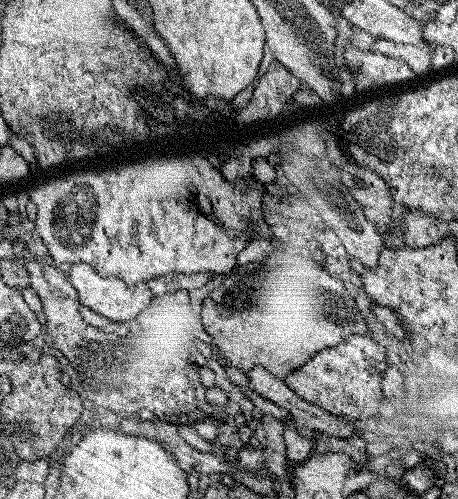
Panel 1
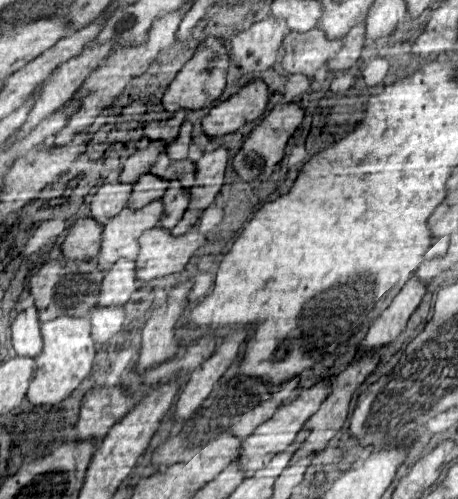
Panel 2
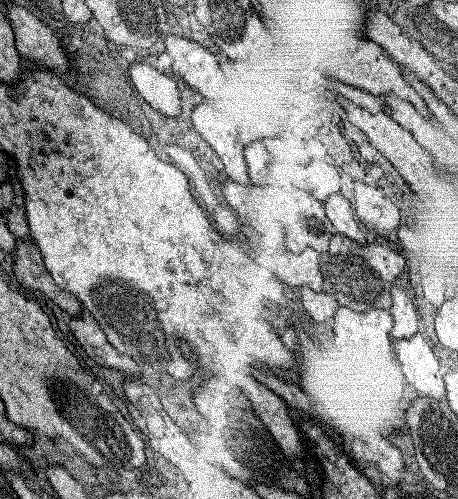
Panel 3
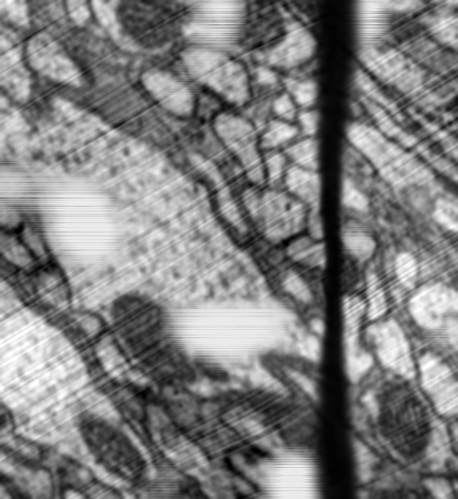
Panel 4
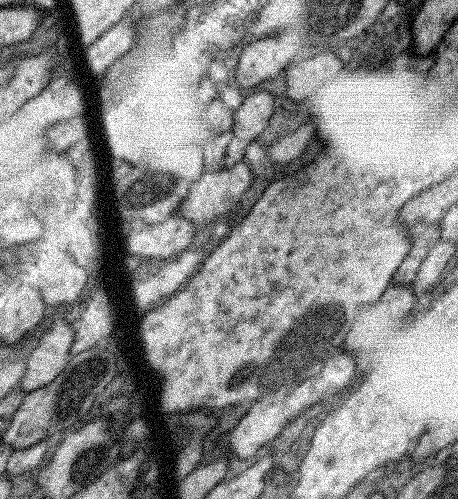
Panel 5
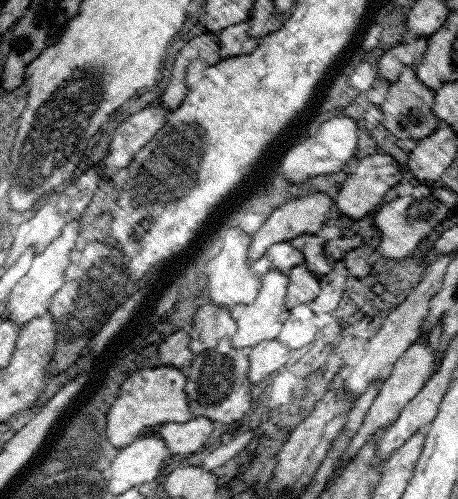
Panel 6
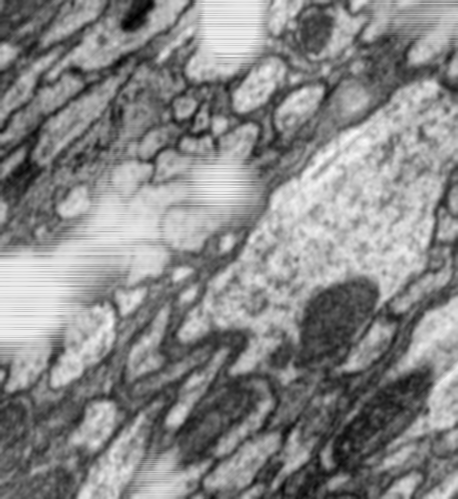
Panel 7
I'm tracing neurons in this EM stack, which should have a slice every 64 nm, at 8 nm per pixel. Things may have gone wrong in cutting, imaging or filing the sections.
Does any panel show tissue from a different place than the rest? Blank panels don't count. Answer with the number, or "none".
1

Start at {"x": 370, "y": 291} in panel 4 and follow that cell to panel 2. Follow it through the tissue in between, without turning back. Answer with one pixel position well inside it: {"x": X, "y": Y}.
{"x": 26, "y": 328}

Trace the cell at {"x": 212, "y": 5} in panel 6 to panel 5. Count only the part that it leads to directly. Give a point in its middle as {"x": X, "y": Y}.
{"x": 436, "y": 262}

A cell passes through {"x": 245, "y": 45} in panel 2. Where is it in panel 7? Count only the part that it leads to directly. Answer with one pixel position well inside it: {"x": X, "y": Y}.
{"x": 286, "y": 8}

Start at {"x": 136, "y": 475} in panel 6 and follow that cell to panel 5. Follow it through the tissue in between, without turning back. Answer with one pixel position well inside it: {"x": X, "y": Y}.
{"x": 102, "y": 315}

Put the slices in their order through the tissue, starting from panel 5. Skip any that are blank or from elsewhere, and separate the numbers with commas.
5, 4, 3, 7, 6, 2

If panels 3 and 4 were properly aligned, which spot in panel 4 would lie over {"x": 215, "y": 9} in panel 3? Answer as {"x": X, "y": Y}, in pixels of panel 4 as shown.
{"x": 243, "y": 20}

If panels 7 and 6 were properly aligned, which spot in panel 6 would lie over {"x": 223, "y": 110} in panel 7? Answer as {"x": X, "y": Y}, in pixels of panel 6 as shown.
{"x": 353, "y": 219}

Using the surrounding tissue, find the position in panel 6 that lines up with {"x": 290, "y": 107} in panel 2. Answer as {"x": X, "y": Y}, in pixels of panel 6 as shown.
{"x": 349, "y": 136}

